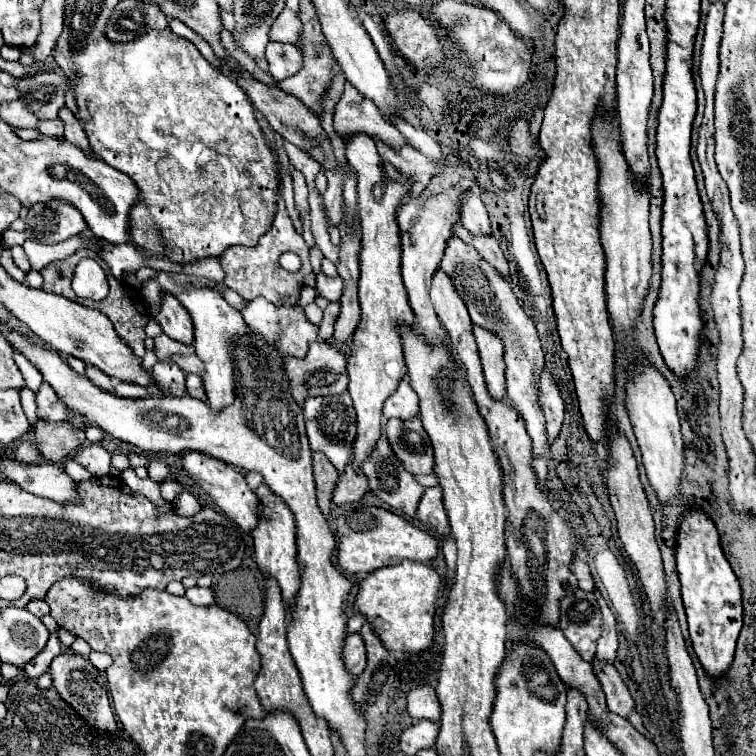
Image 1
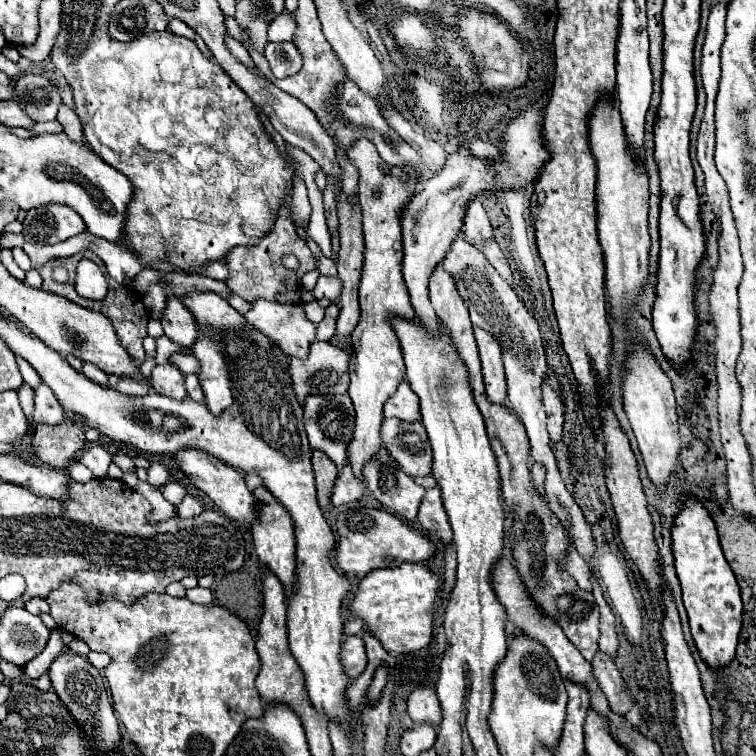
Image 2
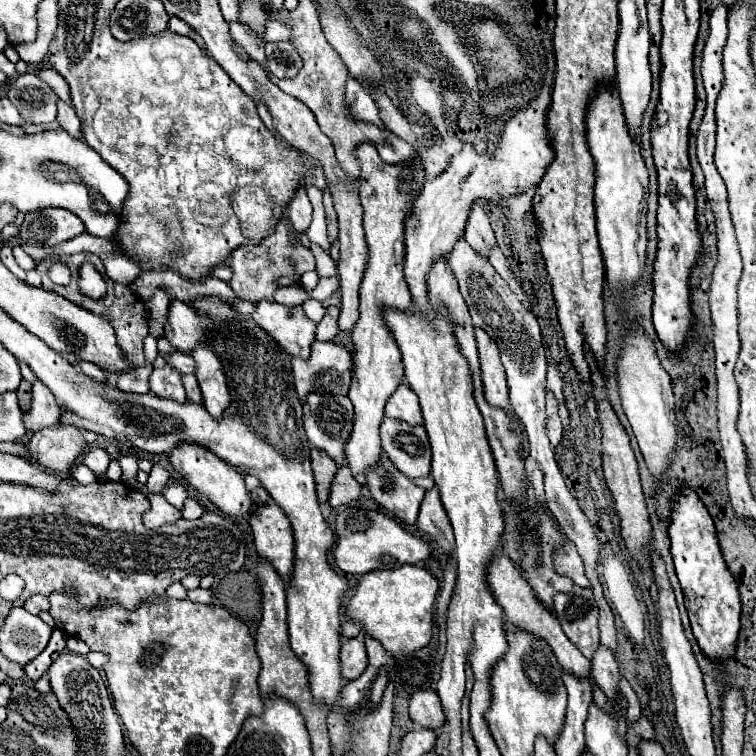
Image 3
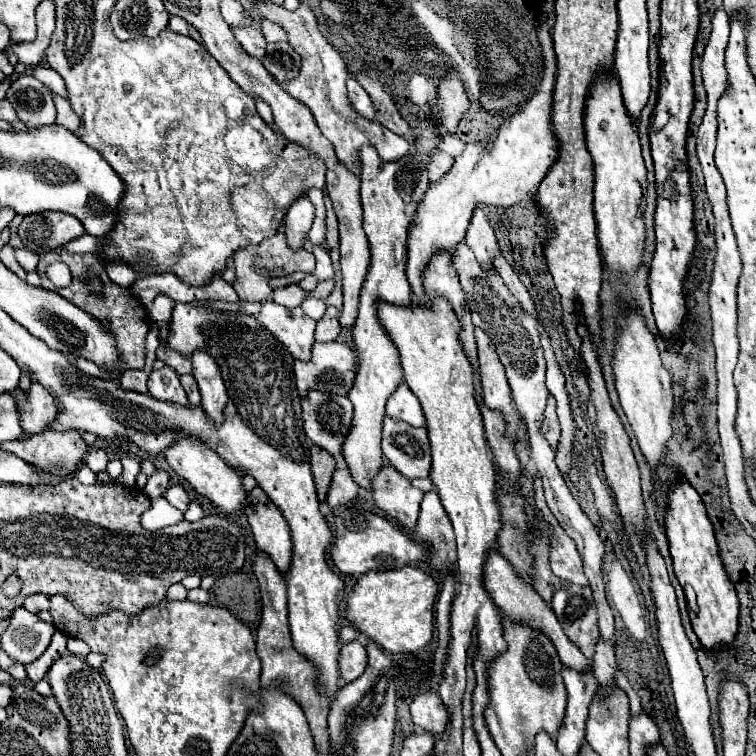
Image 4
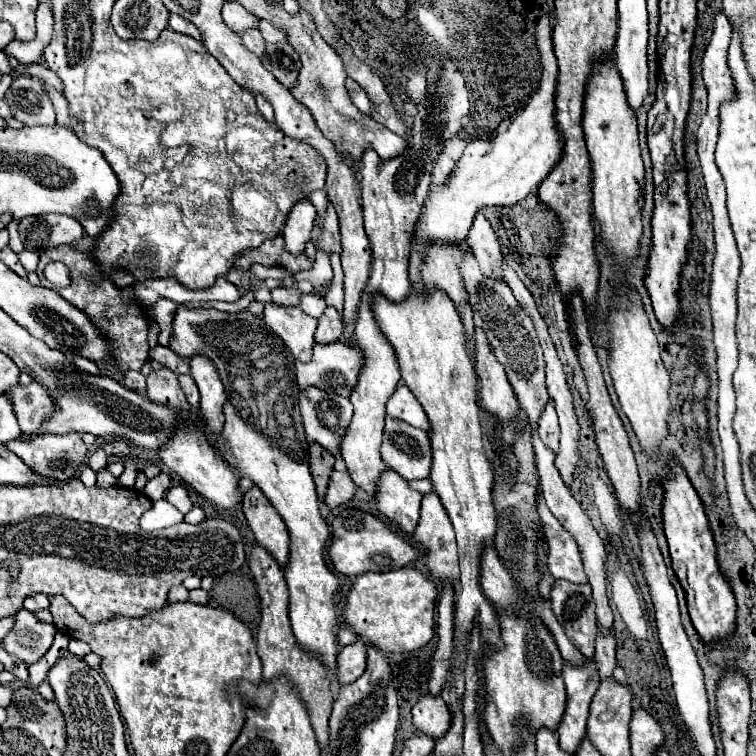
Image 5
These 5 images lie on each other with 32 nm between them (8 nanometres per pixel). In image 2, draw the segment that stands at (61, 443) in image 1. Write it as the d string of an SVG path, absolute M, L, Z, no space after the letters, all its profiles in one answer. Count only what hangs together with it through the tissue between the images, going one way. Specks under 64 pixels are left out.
M70 422L70 426L36 426L32 450L36 456L54 468L66 468L68 462L86 446L84 426Z

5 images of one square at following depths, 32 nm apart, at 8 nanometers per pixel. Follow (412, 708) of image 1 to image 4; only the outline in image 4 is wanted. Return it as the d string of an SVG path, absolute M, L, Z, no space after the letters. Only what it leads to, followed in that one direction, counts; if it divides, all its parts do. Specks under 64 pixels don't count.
M422 692L410 704L412 722L422 730L440 734L448 724L448 712L436 692Z

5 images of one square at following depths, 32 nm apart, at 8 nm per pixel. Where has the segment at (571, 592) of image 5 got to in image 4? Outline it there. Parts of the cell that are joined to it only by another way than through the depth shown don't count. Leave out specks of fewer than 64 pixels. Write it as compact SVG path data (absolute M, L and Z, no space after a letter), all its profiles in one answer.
M570 584L566 590L556 592L552 598L552 610L570 642L574 642L580 652L592 660L600 636L592 590L588 586Z

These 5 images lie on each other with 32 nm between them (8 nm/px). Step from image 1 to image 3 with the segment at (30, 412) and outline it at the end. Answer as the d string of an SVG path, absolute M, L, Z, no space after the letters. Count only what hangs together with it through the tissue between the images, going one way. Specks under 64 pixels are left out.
M26 380L18 388L18 398L20 398L20 404L22 404L24 412L28 412L30 410L30 400L32 400L32 386Z

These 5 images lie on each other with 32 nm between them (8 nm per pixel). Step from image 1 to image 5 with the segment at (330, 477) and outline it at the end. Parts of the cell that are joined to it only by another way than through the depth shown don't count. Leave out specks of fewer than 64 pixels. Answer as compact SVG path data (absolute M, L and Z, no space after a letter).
M310 442L308 452L310 452L310 472L314 476L316 492L318 492L318 498L324 500L328 482L330 482L330 474L334 468L334 456L330 452L326 452L324 448L320 448L320 444L312 444L312 442Z

